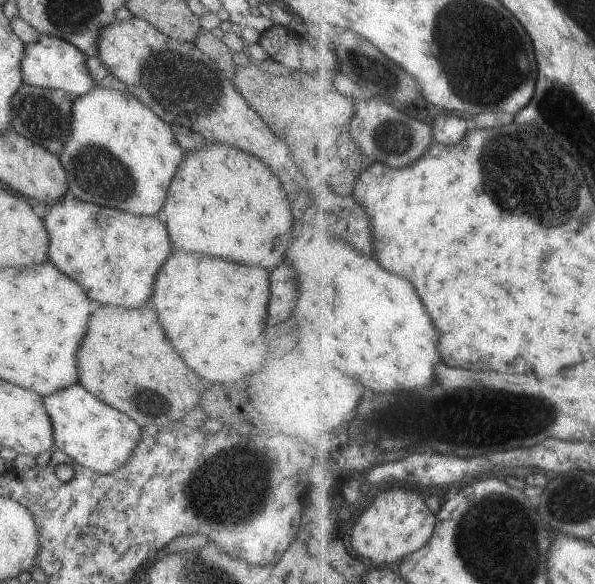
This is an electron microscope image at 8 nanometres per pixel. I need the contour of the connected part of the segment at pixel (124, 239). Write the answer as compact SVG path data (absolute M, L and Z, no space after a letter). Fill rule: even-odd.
M70 192L57 201L49 202L42 220L49 236L50 262L56 264L56 268L62 270L68 278L76 280L86 290L90 300L96 300L102 304L135 309L148 303L156 275L174 250L168 229L158 215L140 216L128 211L101 207L78 200ZM100 216L108 216L106 226L98 224Z

